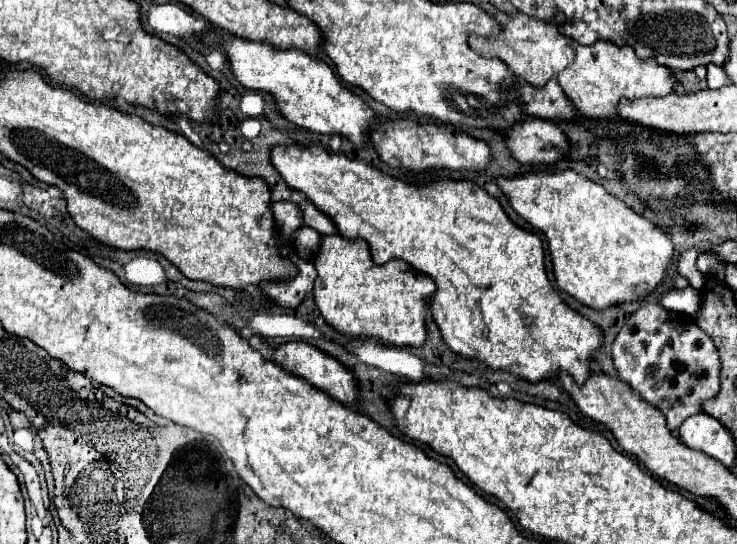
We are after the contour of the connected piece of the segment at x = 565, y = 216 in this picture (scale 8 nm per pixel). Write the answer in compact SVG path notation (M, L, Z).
M574 171L548 175L530 173L518 179L498 179L498 185L510 199L514 211L546 235L558 287L582 305L592 307L596 311L604 311L608 307L634 303L654 293L654 289L664 281L664 275L668 273L674 257L674 243L670 235L654 227L652 221L632 211L620 199L606 193L602 185Z

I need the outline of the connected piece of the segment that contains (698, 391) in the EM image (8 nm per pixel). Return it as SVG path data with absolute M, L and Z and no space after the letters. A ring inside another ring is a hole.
M646 303L628 317L612 345L612 357L620 379L624 379L634 393L638 393L666 417L670 431L676 431L688 417L702 413L704 401L716 397L720 391L720 353L714 341L696 325L694 319L668 311L658 303Z

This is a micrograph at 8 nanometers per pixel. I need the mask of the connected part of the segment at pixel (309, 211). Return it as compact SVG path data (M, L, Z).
M302 201L300 207L302 207L302 211L304 211L304 223L306 223L308 227L316 229L316 231L322 233L322 235L336 235L336 233L338 233L336 225L332 225L332 219L330 219L328 215L320 213L320 209L316 209L310 201Z

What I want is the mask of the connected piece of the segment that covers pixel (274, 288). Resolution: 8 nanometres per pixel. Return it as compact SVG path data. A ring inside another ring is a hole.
M296 253L288 255L294 265L298 267L298 275L292 281L276 281L276 283L264 283L262 291L278 305L282 307L296 307L300 305L300 301L304 299L304 295L308 291L312 291L314 287L314 279L316 279L316 269L310 261L300 259Z

